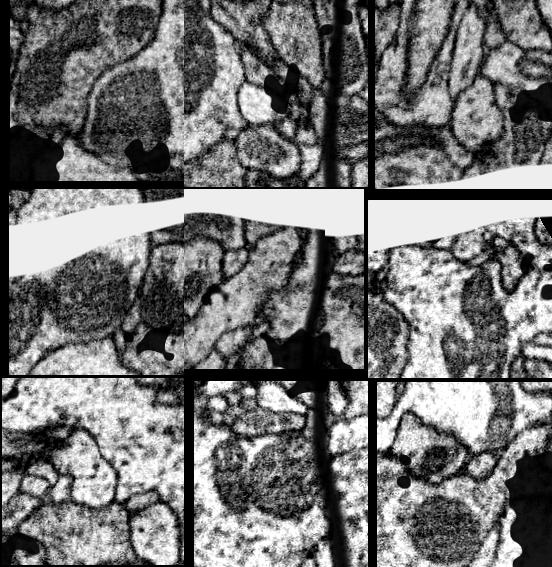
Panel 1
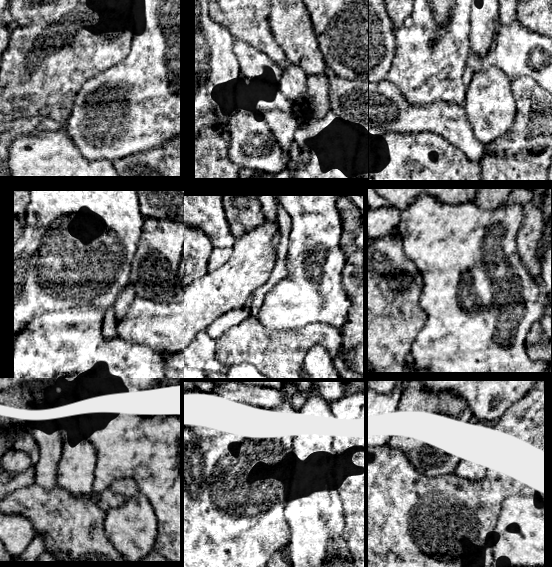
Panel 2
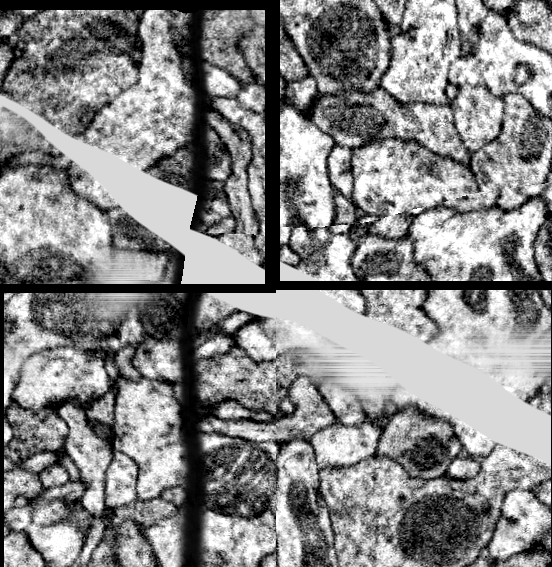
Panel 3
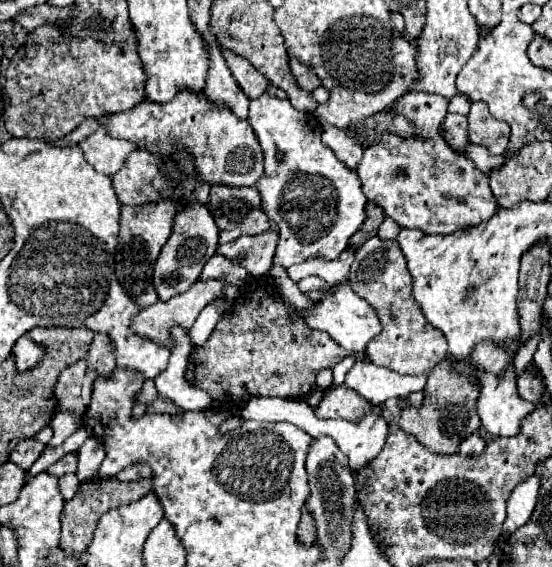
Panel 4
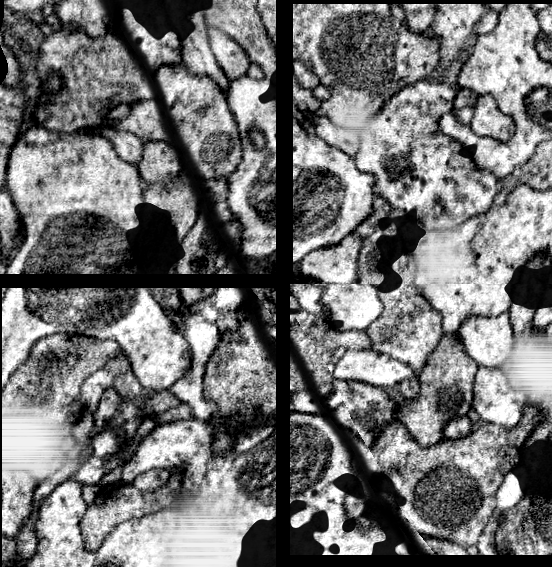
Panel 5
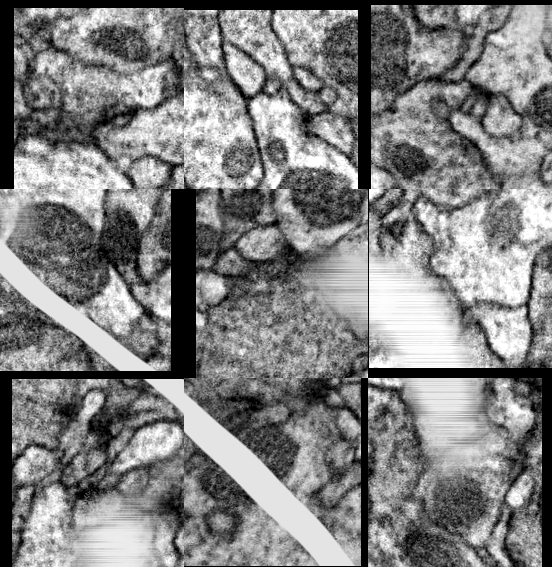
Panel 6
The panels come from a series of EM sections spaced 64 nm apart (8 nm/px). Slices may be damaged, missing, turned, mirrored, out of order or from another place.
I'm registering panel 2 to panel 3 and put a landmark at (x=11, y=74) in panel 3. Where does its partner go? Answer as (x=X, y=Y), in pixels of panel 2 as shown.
(x=7, y=50)

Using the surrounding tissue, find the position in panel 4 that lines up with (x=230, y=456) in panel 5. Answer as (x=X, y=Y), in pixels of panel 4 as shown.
(x=208, y=449)

